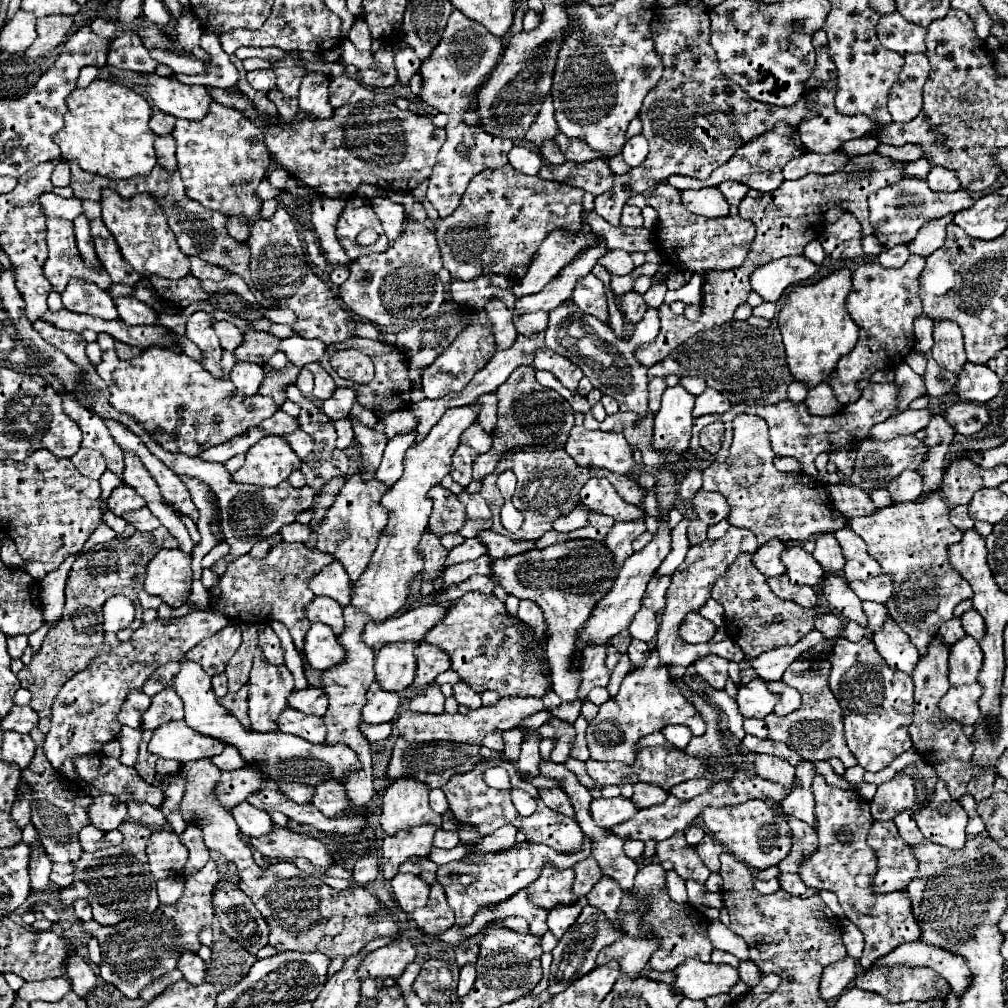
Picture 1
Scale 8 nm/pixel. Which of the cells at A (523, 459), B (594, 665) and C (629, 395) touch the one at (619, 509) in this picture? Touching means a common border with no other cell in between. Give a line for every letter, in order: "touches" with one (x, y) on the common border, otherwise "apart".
A: touches (611, 485)
B: apart
C: apart

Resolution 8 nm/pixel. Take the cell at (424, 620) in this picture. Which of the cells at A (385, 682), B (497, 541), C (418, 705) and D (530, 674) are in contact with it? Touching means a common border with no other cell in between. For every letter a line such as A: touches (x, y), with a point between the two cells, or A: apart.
A: touches (400, 641)
B: apart
C: apart
D: touches (438, 621)

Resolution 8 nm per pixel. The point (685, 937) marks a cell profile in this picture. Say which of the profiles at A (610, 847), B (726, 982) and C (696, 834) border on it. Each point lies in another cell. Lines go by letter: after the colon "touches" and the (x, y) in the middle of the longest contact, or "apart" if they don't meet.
A: touches (633, 880)
B: touches (692, 958)
C: apart

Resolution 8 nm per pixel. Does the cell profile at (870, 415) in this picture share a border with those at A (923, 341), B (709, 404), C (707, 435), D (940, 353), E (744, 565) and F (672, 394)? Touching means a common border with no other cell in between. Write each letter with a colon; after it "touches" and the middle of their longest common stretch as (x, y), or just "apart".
A: apart
B: touches (712, 413)
C: touches (722, 437)
D: apart
E: apart
F: touches (691, 435)

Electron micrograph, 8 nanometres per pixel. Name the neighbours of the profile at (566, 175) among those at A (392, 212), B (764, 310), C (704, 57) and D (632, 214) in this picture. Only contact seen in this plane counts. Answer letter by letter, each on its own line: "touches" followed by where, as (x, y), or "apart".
A: apart
B: apart
C: touches (609, 190)
D: apart

